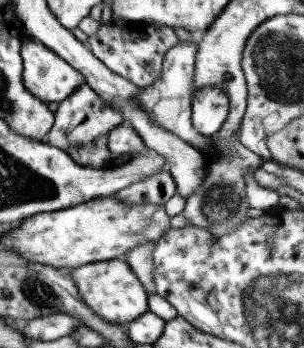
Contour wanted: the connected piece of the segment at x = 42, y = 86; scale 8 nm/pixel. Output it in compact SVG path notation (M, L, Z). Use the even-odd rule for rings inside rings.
M23 35L23 37L24 40L20 45L21 79L26 90L32 96L39 98L45 104L47 102L60 102L85 82L82 74L78 74L72 66L68 66L68 64L52 54L42 43L31 39L29 36Z

